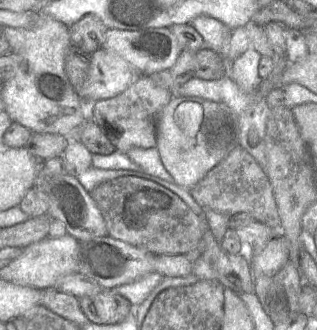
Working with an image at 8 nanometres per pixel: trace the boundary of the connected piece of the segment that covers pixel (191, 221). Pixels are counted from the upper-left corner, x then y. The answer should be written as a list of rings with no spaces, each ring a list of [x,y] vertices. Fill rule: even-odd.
[[[132,175],[117,177],[98,185],[91,195],[110,237],[155,255],[186,254],[209,229],[205,215],[196,214],[177,194],[149,179]]]

